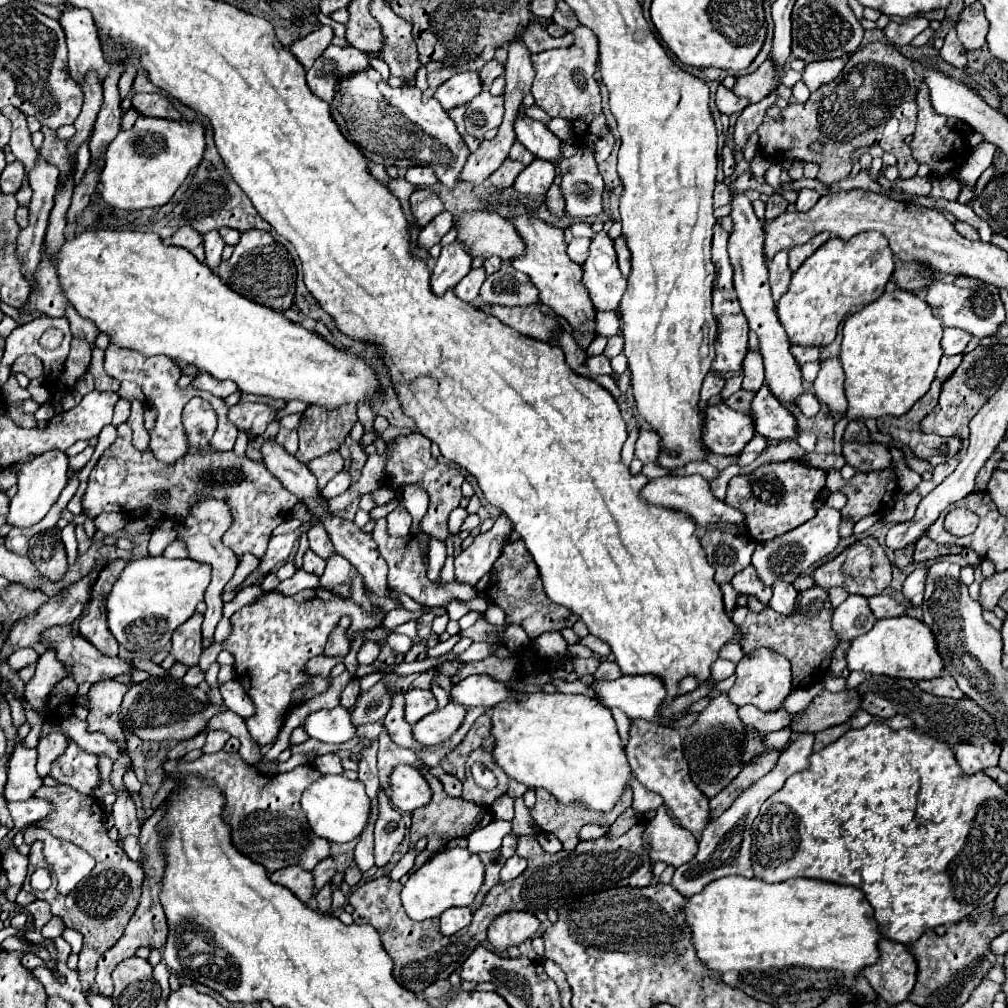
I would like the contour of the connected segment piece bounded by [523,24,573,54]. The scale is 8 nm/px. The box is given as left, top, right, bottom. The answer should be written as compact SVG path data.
M531 24L531 28L527 28L527 34L523 36L523 42L527 44L527 50L535 54L535 52L553 50L553 48L569 48L573 44L573 34L569 32L561 38L551 38L543 26Z

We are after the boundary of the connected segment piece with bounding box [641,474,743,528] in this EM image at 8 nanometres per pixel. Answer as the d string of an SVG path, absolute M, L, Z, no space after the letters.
M697 474L695 476L661 476L655 480L649 480L641 488L641 498L653 506L663 506L669 510L683 512L683 514L691 516L701 528L715 522L715 520L727 520L727 522L743 524L743 514L739 510L723 504L721 500L717 500L709 490L709 482Z

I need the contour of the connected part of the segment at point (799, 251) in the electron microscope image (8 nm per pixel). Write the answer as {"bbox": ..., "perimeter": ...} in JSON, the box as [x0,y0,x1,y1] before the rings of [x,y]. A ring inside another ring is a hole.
{"bbox":[789,232,831,270],"perimeter":[[[821,232],[821,234],[817,234],[815,238],[811,238],[807,244],[793,248],[793,250],[789,252],[789,268],[791,268],[791,270],[797,270],[797,268],[799,268],[825,240],[829,240],[829,238],[831,238],[831,234]]]}

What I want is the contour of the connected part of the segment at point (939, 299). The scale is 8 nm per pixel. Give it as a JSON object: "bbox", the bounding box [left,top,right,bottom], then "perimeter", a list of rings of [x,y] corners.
{"bbox":[925,276,1005,336],"perimeter":[[[955,276],[955,282],[945,282],[941,280],[933,280],[927,290],[925,290],[925,300],[933,306],[939,308],[939,316],[943,320],[943,326],[955,326],[961,330],[971,332],[973,336],[991,336],[997,332],[997,326],[1005,322],[1005,308],[1001,304],[999,298],[999,290],[979,278],[971,278],[971,276]]]}

